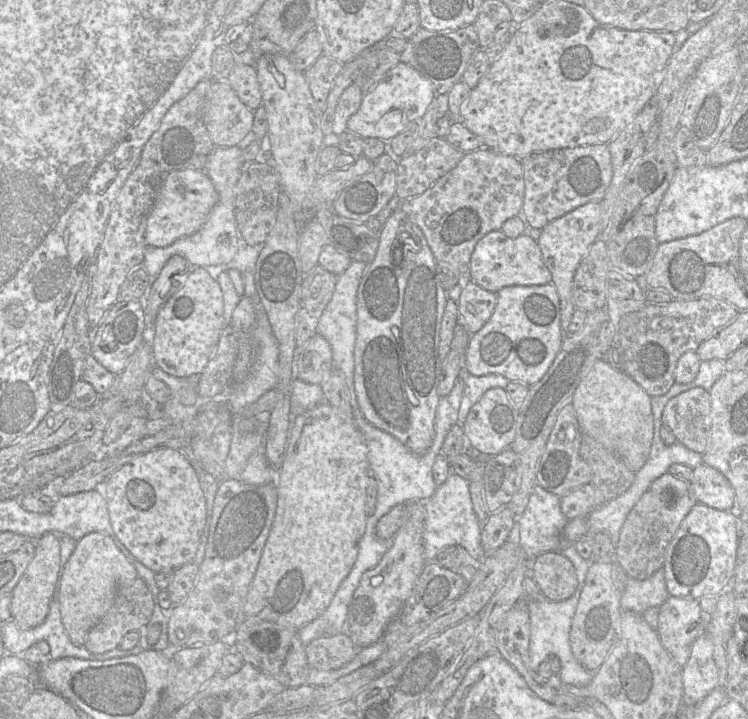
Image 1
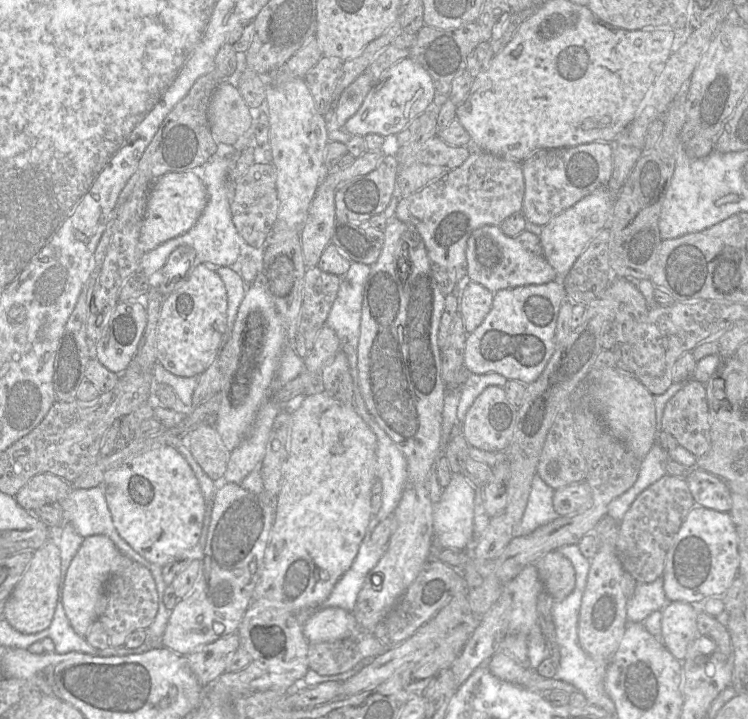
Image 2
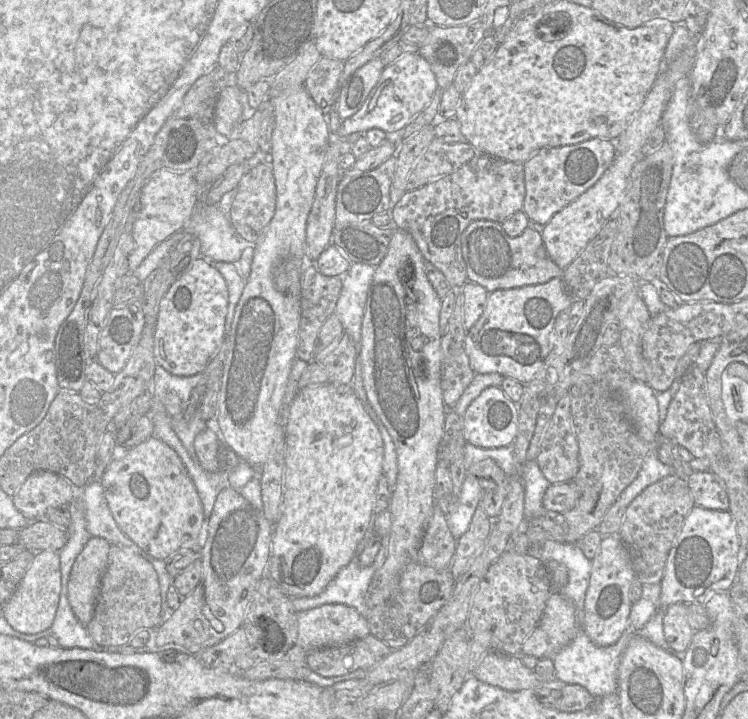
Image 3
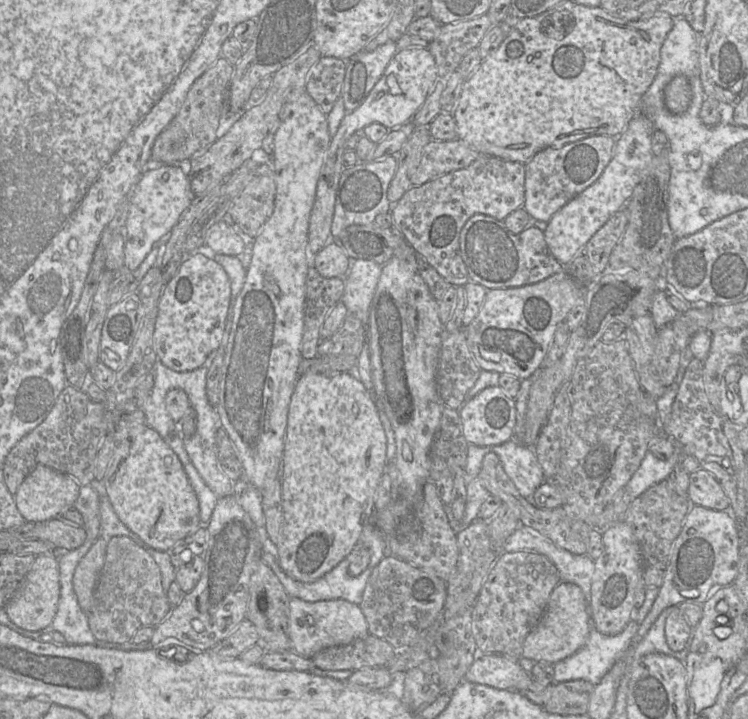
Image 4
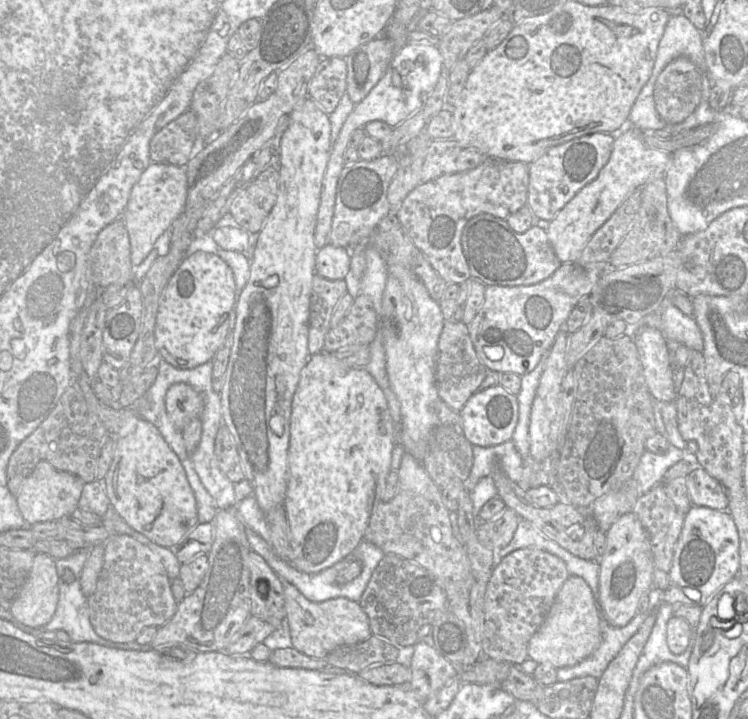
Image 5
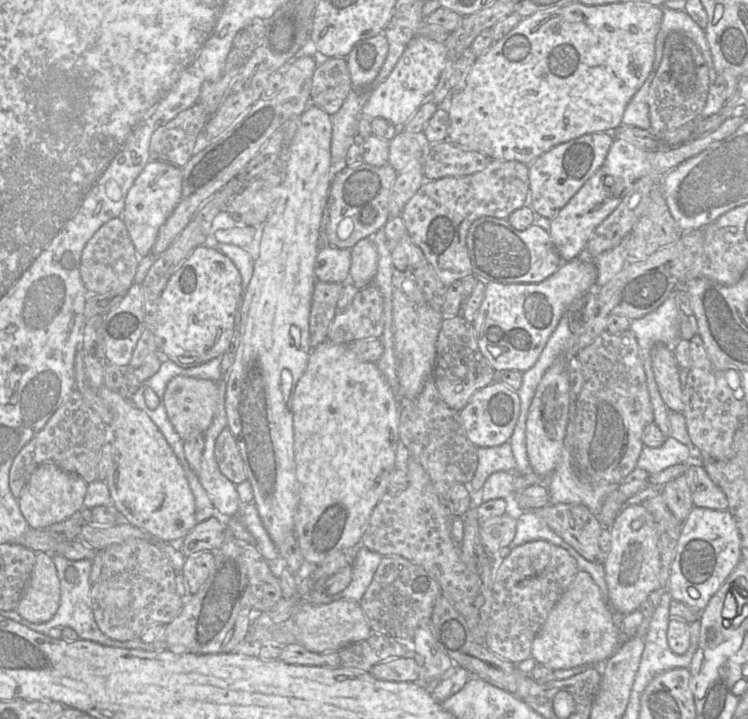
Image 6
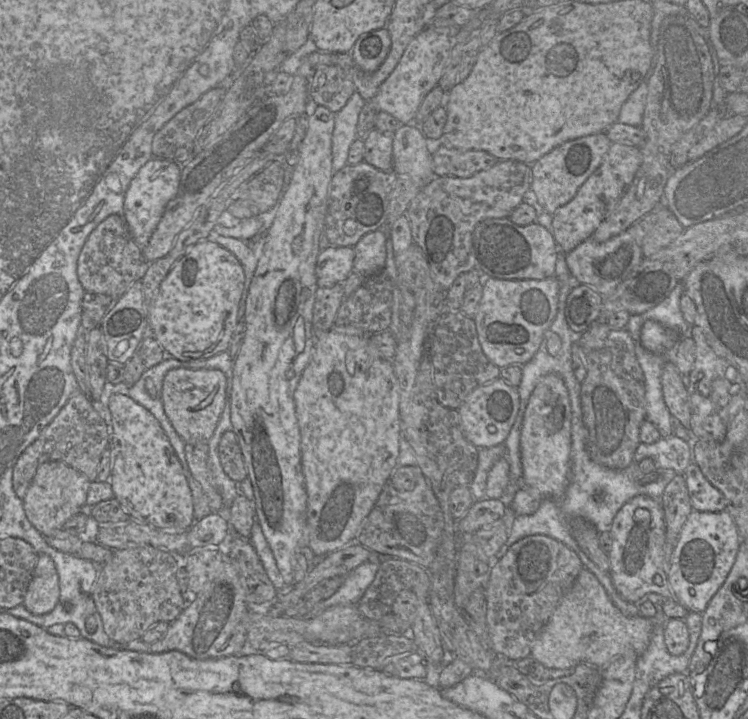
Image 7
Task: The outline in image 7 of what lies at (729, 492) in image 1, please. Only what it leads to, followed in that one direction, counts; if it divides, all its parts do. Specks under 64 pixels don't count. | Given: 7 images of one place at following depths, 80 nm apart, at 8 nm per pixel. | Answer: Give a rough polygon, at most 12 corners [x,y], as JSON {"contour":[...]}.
{"contour":[[695,462],[683,472],[692,508],[726,510],[723,494]]}

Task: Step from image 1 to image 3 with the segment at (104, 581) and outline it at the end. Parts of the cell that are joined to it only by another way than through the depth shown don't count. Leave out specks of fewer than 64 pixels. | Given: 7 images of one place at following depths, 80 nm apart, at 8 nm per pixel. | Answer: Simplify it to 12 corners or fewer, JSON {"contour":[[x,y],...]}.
{"contour":[[91,537],[71,570],[68,599],[94,615],[111,543]]}

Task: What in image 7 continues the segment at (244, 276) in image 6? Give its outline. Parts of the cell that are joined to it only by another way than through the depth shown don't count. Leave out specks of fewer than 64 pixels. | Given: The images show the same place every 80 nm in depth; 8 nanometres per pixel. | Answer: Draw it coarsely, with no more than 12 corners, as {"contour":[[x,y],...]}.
{"contour":[[211,231],[207,240],[233,253],[245,283],[238,309],[244,322],[246,299],[259,259],[243,240]]}

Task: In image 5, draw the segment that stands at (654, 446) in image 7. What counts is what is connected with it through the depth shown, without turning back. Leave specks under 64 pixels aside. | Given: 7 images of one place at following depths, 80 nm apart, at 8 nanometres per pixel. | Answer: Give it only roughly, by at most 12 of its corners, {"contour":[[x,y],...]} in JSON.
{"contour":[[670,444],[665,454],[648,450],[633,473],[640,495],[664,482],[684,459]]}

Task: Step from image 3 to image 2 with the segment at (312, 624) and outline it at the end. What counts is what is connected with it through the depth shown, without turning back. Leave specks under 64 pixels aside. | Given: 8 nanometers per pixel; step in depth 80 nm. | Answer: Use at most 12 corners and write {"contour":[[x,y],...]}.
{"contour":[[321,609],[302,625],[309,644],[340,640],[357,630],[353,614]]}

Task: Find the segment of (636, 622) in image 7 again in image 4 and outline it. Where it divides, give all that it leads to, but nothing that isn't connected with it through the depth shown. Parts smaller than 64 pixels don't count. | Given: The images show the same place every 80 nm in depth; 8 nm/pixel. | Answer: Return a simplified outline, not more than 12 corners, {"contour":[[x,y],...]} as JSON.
{"contour":[[560,582],[522,656],[555,664],[591,628],[581,588]]}

